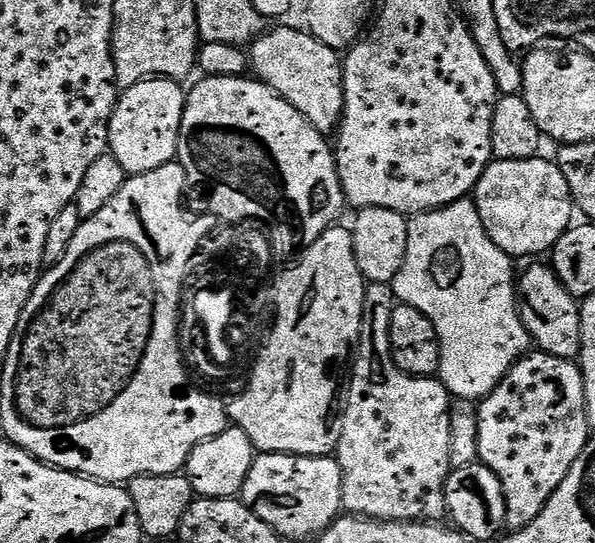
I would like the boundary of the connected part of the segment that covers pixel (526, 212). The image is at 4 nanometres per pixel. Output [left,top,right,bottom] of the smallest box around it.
[472,157,574,259]

